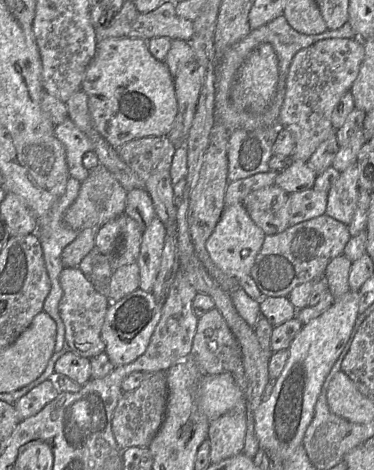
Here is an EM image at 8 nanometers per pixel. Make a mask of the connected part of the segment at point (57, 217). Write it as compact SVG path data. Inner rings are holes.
M69 177L66 185L65 193L59 198L59 200L53 205L50 212L37 219L36 221L36 231L35 235L38 237L45 262L45 267L48 273L50 280L50 292L47 295L42 311L46 312L56 323L56 343L54 347L54 352L60 351L64 346L65 338L65 327L63 321L59 314L59 303L63 295L63 290L59 281L59 276L62 270L64 269L61 254L63 250L78 236L81 231L75 231L64 224L63 218L68 207L76 200L79 190L80 182L73 178Z

